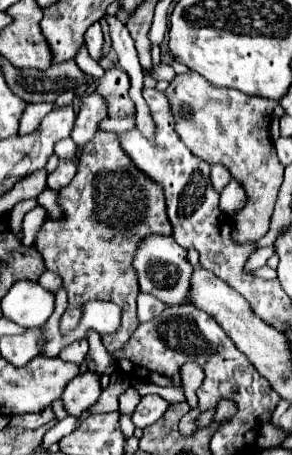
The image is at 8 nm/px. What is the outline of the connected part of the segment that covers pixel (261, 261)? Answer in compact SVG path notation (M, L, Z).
M273 246L257 249L246 261L244 271L252 274L255 270L266 265L268 259L275 254Z

